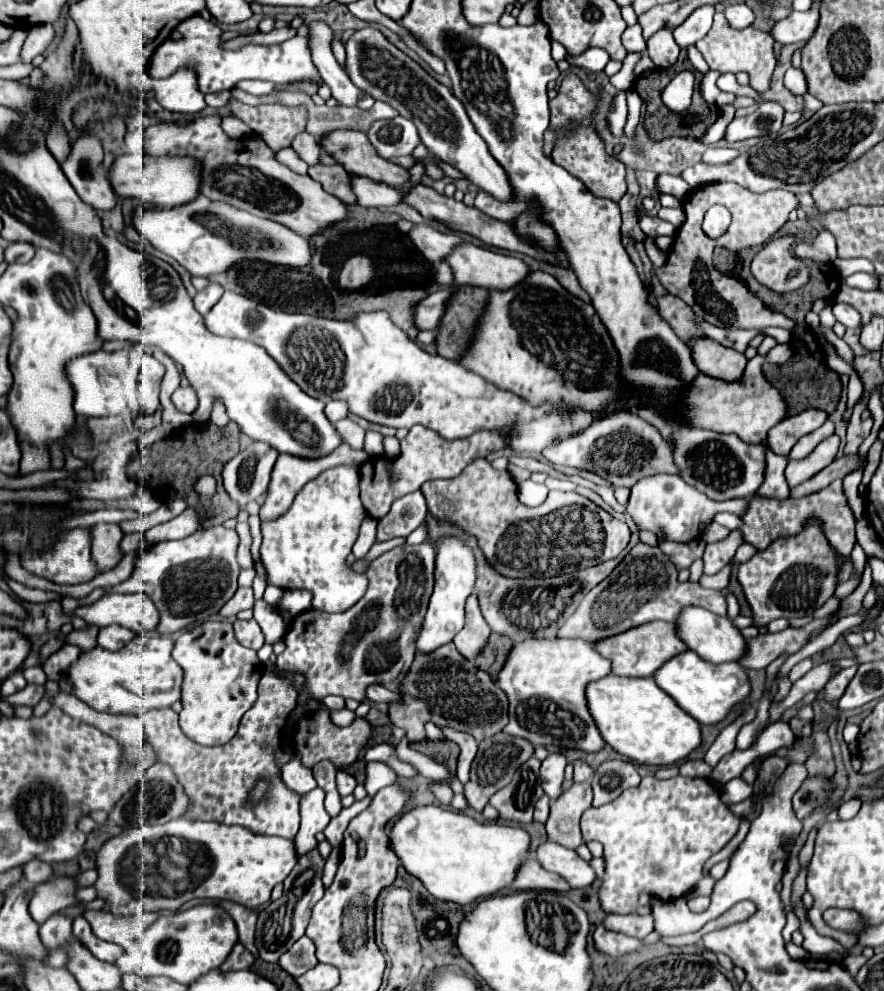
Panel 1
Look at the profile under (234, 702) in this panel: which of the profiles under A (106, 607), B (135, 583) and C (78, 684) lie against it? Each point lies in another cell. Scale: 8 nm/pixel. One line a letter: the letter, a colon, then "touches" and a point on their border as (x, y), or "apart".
A: apart
B: touches (196, 624)
C: touches (181, 670)

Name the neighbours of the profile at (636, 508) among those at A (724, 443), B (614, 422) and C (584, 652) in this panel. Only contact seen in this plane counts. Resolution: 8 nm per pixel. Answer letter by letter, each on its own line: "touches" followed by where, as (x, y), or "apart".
A: touches (706, 494)
B: touches (653, 475)
C: apart

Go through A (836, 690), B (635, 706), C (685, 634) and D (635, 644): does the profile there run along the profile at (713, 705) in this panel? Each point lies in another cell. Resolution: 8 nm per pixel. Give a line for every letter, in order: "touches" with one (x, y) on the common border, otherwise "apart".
A: apart
B: touches (675, 700)
C: touches (707, 661)
D: touches (666, 660)

